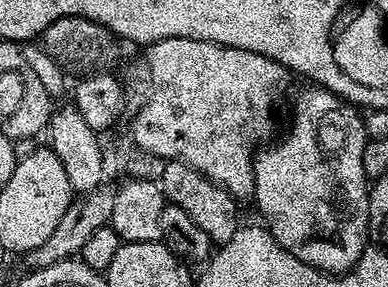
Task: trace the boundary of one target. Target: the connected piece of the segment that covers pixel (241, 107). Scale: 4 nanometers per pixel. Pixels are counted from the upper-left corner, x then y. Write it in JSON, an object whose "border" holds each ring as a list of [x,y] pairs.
{"border":[[[199,39],[156,41],[149,44],[145,51],[144,63],[150,68],[151,89],[148,101],[133,116],[133,146],[167,161],[179,159],[182,163],[192,165],[192,169],[223,187],[235,199],[249,200],[254,194],[254,143],[262,145],[271,138],[269,135],[274,131],[274,106],[281,101],[282,91],[289,89],[291,72],[260,53]]]}

